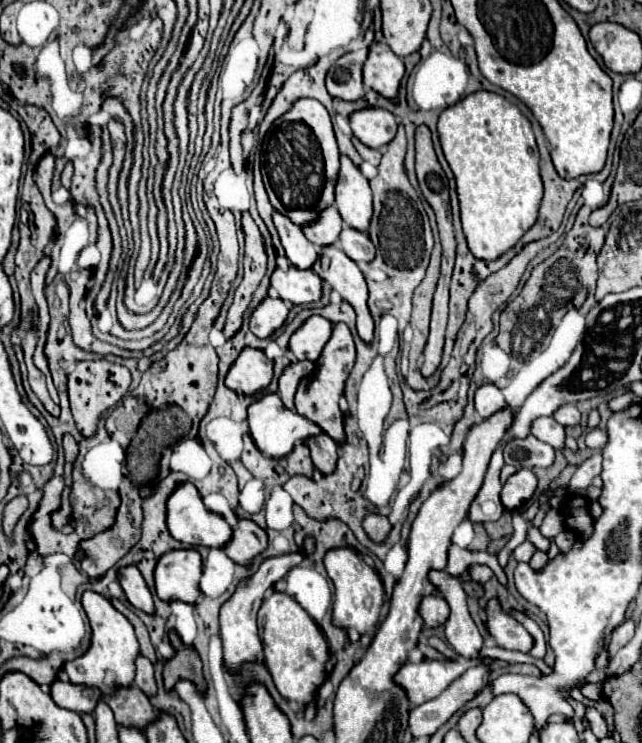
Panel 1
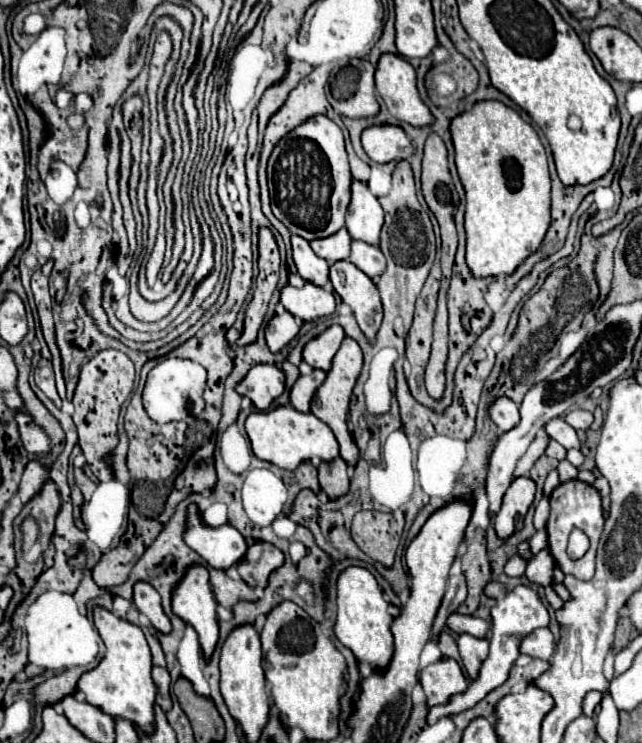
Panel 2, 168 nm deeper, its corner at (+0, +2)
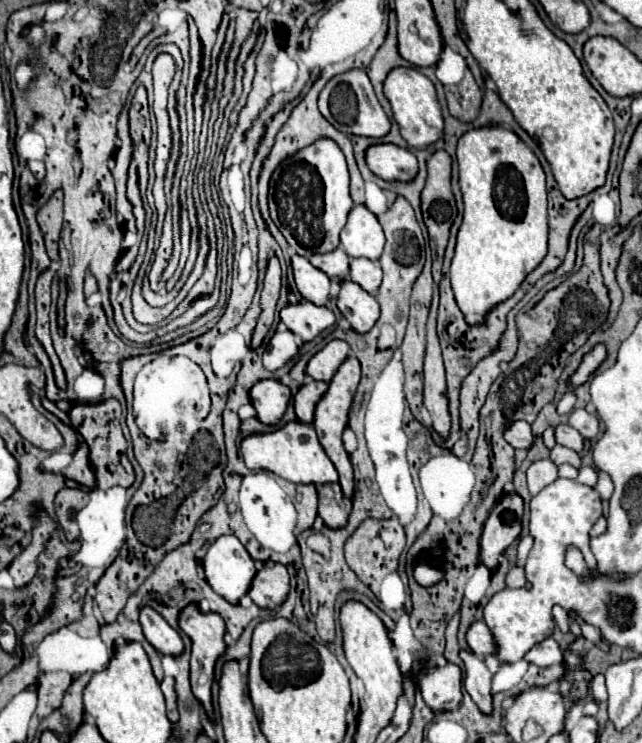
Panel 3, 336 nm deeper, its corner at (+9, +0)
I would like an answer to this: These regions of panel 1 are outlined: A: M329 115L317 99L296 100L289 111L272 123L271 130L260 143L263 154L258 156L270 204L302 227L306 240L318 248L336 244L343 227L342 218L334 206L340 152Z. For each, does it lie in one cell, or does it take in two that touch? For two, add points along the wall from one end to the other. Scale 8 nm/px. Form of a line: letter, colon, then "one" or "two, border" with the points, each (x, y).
A: two, border (333, 205), (329, 204), (311, 222), (304, 223), (301, 226)

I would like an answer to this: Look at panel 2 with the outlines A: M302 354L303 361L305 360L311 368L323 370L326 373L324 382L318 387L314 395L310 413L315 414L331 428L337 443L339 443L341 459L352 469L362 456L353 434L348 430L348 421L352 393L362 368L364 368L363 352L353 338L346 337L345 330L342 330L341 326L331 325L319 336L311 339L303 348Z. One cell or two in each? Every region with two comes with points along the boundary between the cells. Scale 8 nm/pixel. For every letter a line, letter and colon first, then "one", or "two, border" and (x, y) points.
A: two, border (345, 336), (333, 355), (326, 373)

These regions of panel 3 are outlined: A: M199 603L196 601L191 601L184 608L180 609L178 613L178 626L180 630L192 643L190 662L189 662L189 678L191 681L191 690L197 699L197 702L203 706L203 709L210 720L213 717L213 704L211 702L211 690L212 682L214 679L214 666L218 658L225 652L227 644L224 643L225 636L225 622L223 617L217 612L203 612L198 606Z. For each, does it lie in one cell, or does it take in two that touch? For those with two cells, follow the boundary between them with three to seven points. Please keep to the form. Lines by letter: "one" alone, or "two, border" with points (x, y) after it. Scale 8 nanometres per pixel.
A: one

